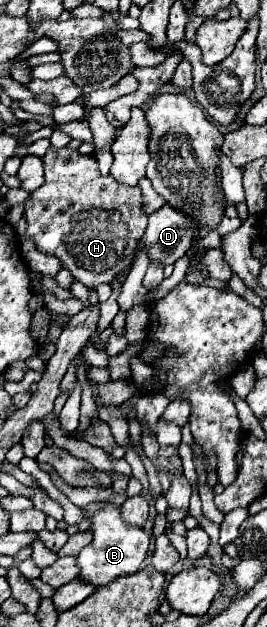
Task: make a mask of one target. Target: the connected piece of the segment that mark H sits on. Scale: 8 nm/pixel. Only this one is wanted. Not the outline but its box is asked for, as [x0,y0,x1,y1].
[25,148,148,288]

